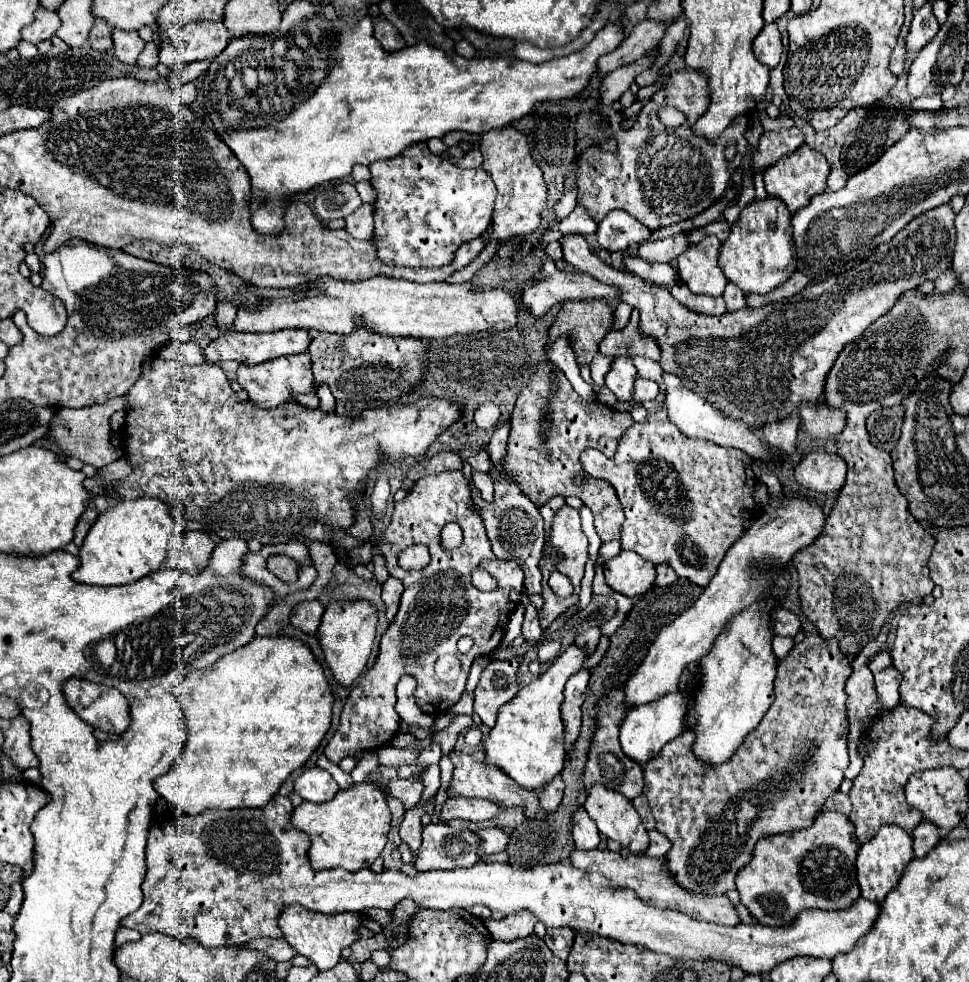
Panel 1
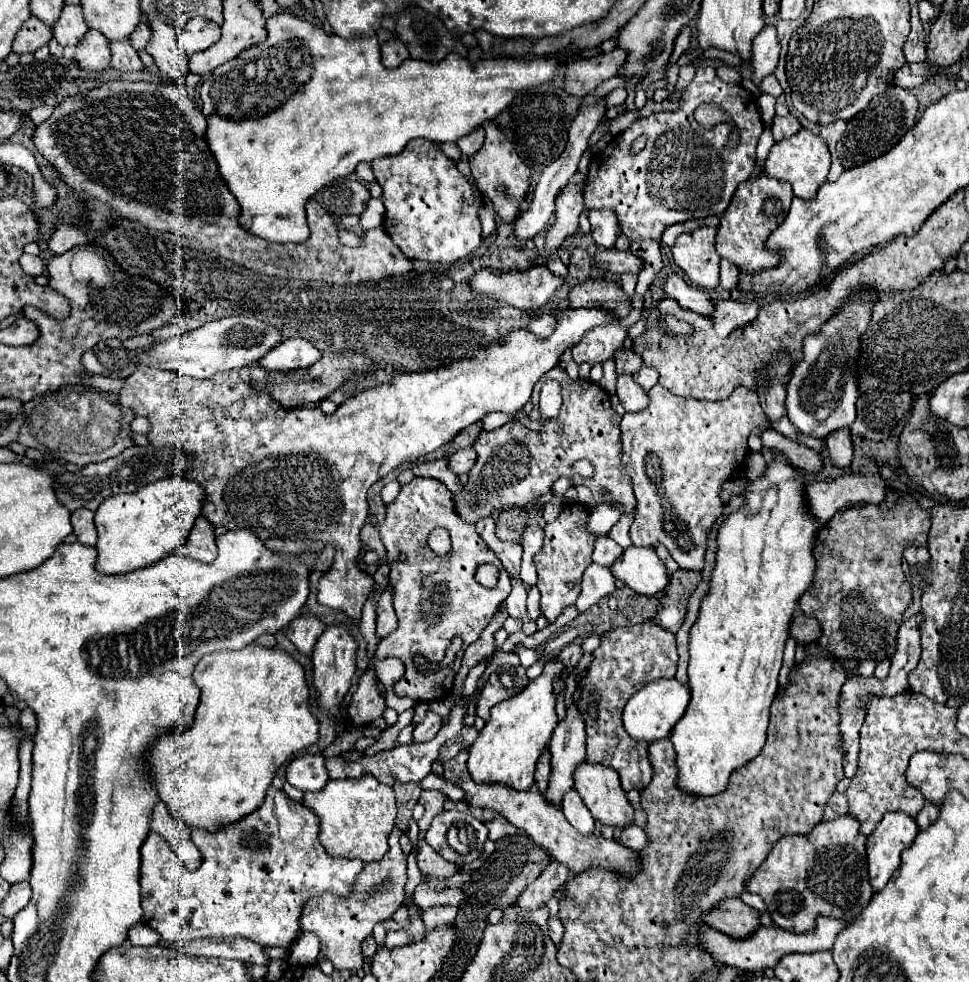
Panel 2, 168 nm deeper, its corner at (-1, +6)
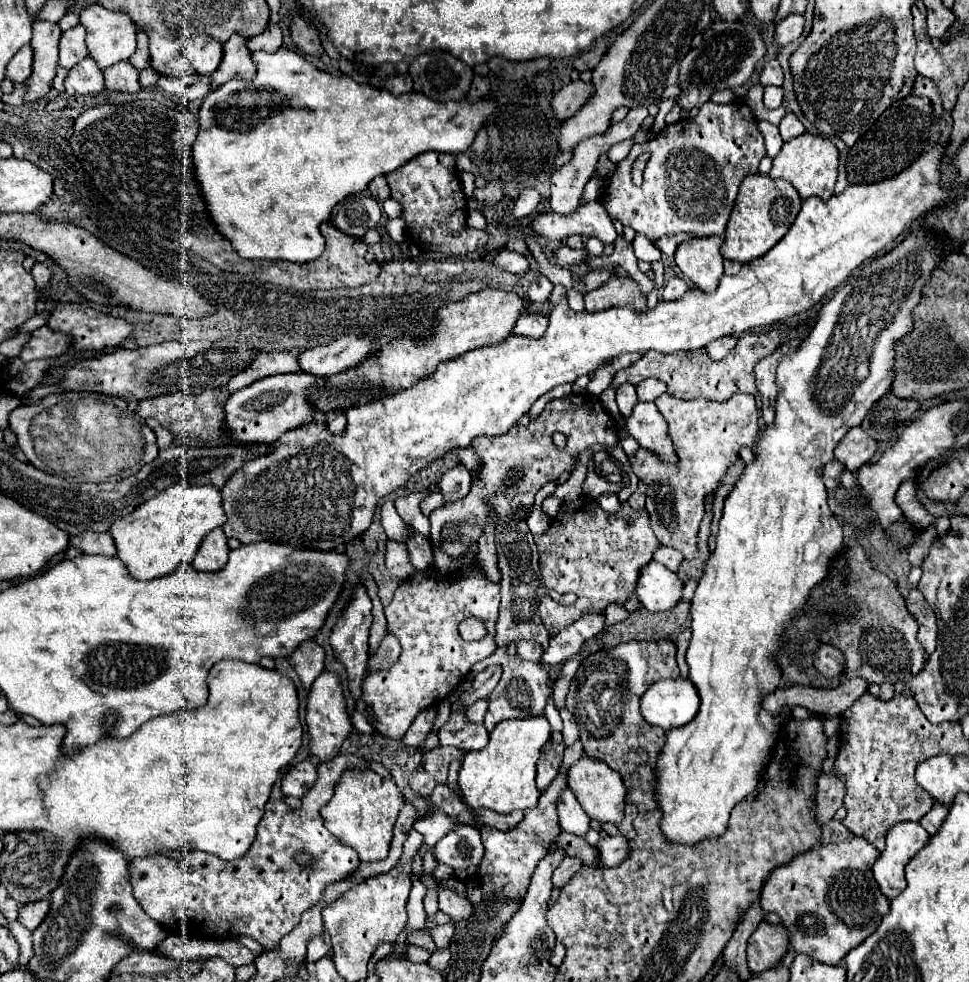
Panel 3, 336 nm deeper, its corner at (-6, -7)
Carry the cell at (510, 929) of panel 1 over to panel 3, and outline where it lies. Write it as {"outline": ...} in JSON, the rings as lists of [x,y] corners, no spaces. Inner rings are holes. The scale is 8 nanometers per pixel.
{"outline":[[[564,857],[564,861],[560,863],[560,867],[554,871],[552,875],[552,883],[554,883],[554,889],[562,889],[576,873],[578,869],[582,867],[582,861],[580,859],[574,859],[574,857]]]}

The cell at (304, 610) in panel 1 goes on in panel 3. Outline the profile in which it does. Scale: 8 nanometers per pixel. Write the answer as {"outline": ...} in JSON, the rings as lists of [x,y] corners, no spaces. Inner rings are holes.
{"outline":[[[314,639],[304,641],[290,655],[290,665],[294,667],[294,671],[298,673],[298,677],[302,679],[306,689],[310,689],[314,679],[322,673],[322,669],[324,669],[324,657],[326,657],[326,651]]]}

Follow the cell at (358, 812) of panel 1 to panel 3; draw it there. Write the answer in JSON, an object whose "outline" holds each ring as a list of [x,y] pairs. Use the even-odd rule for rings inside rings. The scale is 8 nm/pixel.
{"outline":[[[346,771],[340,779],[334,797],[320,809],[326,829],[338,837],[344,845],[352,847],[360,861],[372,863],[388,857],[392,827],[404,805],[404,795],[396,787],[392,777],[380,777],[374,771]]]}

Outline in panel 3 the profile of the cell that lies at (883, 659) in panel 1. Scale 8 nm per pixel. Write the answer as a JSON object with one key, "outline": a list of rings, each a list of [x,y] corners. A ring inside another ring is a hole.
{"outline":[[[844,679],[834,689],[816,689],[806,685],[788,685],[778,687],[764,701],[764,707],[770,713],[780,713],[782,705],[802,705],[812,713],[824,717],[838,717],[846,711],[860,695],[868,691],[868,683],[864,679]]]}

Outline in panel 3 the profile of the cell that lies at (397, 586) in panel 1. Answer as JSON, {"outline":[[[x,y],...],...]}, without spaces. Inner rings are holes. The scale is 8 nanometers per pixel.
{"outline":[[[388,633],[384,641],[380,643],[378,651],[370,657],[370,671],[380,671],[380,669],[390,669],[400,657],[400,641]]]}

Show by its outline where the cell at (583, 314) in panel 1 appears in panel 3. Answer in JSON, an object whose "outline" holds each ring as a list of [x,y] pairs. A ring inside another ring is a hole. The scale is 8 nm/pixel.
{"outline":[[[614,277],[602,287],[588,291],[584,295],[584,305],[590,313],[624,305],[632,305],[638,313],[642,313],[646,311],[646,297],[640,293],[638,285],[630,277]]]}

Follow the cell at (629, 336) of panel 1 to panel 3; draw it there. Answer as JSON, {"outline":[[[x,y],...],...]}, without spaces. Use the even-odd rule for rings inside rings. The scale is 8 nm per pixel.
{"outline":[[[624,383],[618,387],[616,391],[616,403],[618,403],[618,409],[622,413],[622,417],[630,415],[632,407],[638,403],[638,397],[636,397],[636,387],[632,383]]]}

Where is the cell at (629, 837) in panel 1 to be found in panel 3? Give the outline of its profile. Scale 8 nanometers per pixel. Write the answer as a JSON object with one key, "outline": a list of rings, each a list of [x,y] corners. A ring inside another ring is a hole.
{"outline":[[[590,757],[578,759],[568,769],[568,787],[576,795],[578,803],[586,811],[590,819],[596,819],[598,823],[614,823],[618,825],[624,819],[624,799],[626,799],[626,787],[622,783],[622,777],[612,771],[606,763],[594,761]]]}

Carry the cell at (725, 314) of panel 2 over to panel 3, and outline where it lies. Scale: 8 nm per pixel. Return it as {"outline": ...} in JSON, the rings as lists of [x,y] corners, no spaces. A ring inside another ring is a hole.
{"outline":[[[728,335],[728,337],[722,337],[722,339],[714,341],[714,343],[708,343],[704,349],[708,351],[708,355],[710,355],[712,359],[722,359],[722,357],[726,357],[728,353],[734,351],[736,341],[738,341],[736,335]]]}

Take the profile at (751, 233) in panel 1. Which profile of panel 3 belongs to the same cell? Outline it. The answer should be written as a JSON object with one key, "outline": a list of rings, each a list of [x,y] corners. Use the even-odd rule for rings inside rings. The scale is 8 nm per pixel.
{"outline":[[[748,175],[738,191],[736,205],[732,209],[732,215],[728,219],[724,245],[720,247],[720,253],[724,259],[746,263],[756,257],[762,257],[768,253],[792,227],[798,211],[800,211],[800,197],[798,191],[784,179],[770,179],[768,175]]]}

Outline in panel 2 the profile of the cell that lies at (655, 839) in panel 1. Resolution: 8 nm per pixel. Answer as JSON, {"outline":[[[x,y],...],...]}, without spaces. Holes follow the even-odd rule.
{"outline":[[[627,826],[623,828],[621,836],[619,836],[619,844],[639,852],[643,846],[647,846],[647,836],[645,836],[645,830],[639,828],[639,826]]]}

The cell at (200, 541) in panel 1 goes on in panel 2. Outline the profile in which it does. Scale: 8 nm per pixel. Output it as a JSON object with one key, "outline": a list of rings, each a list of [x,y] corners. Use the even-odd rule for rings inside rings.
{"outline":[[[199,516],[195,520],[195,526],[187,538],[187,542],[179,548],[181,554],[191,556],[199,562],[213,562],[217,558],[217,546],[215,546],[215,528]]]}

